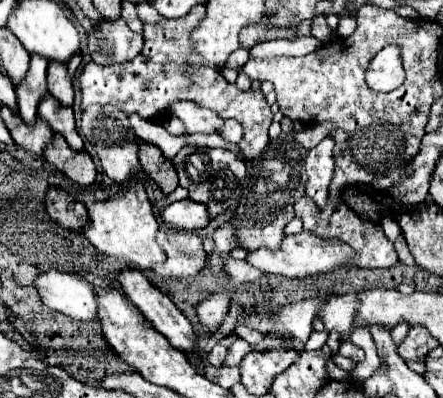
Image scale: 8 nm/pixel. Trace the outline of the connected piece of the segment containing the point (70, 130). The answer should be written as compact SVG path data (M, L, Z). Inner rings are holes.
M50 93L44 95L46 99L40 101L38 105L38 117L42 117L54 133L60 133L64 135L64 139L68 141L70 147L74 149L84 149L84 143L76 131L76 125L74 125L74 113L72 113L72 107L64 107L58 103L58 99L54 99Z

